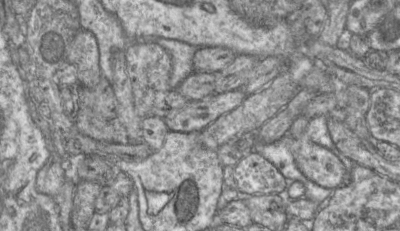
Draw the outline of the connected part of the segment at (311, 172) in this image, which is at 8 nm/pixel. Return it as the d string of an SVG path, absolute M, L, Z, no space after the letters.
M300 115L287 134L297 141L292 146L298 169L310 181L329 189L348 183L348 172L341 160L328 149L303 135L309 119Z

